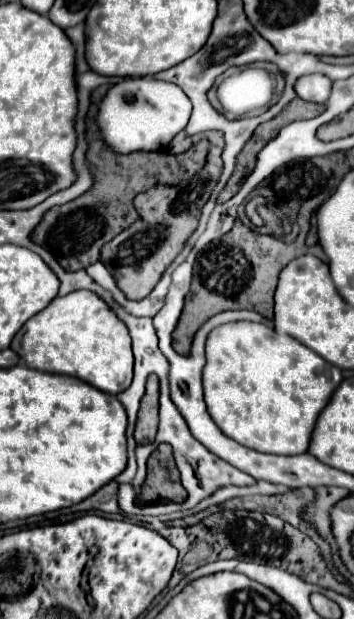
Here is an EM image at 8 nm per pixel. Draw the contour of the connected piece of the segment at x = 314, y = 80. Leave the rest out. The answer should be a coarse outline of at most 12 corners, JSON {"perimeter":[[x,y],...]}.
{"perimeter":[[305,75],[293,85],[297,97],[313,103],[329,99],[325,75]]}

